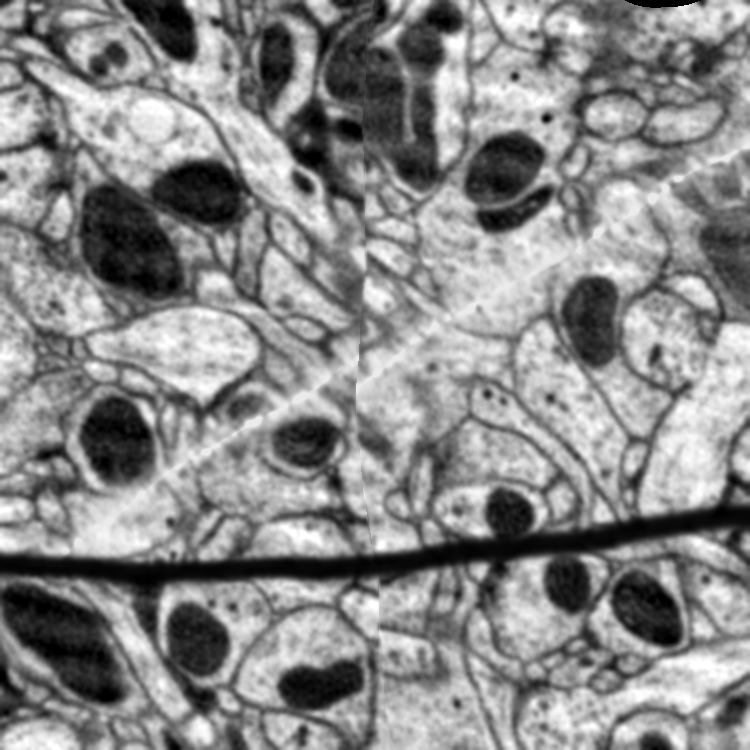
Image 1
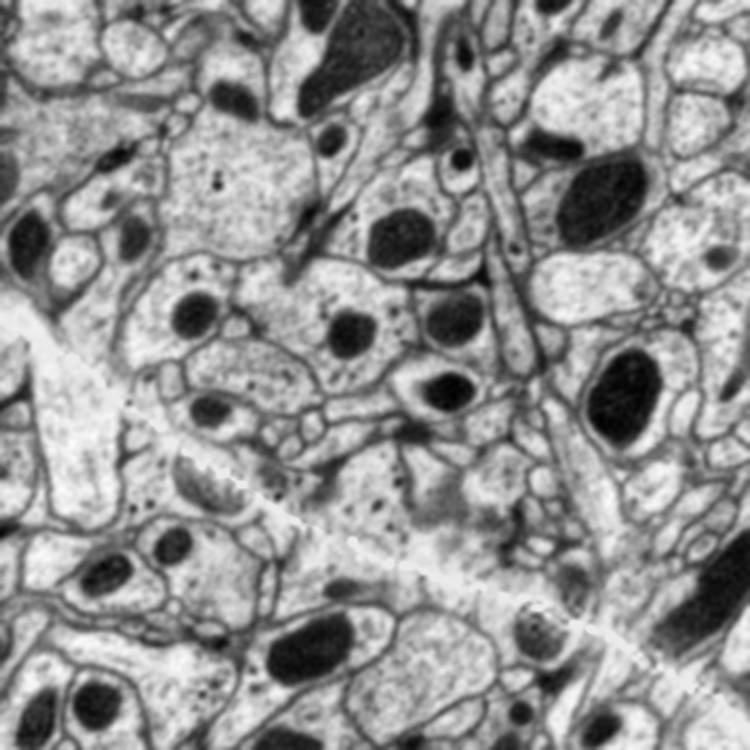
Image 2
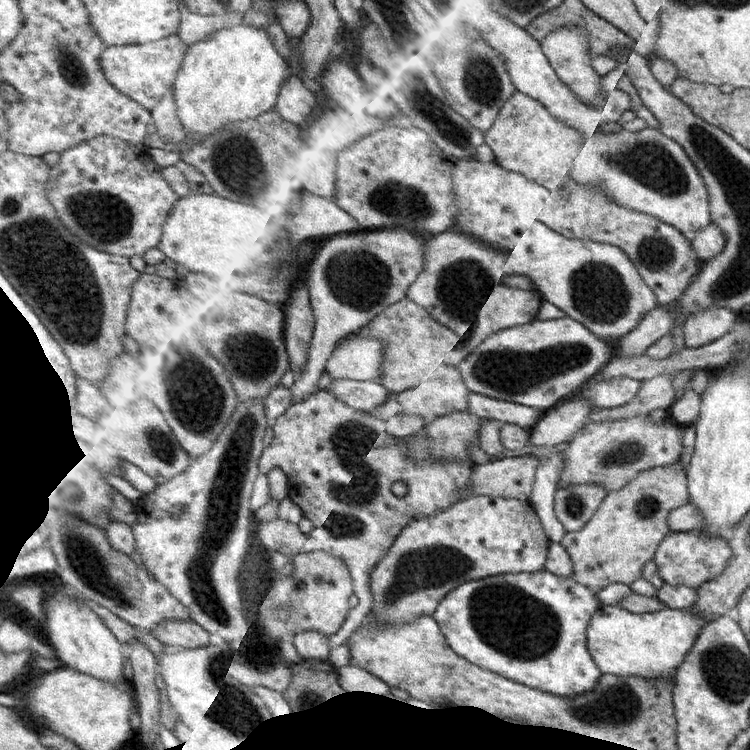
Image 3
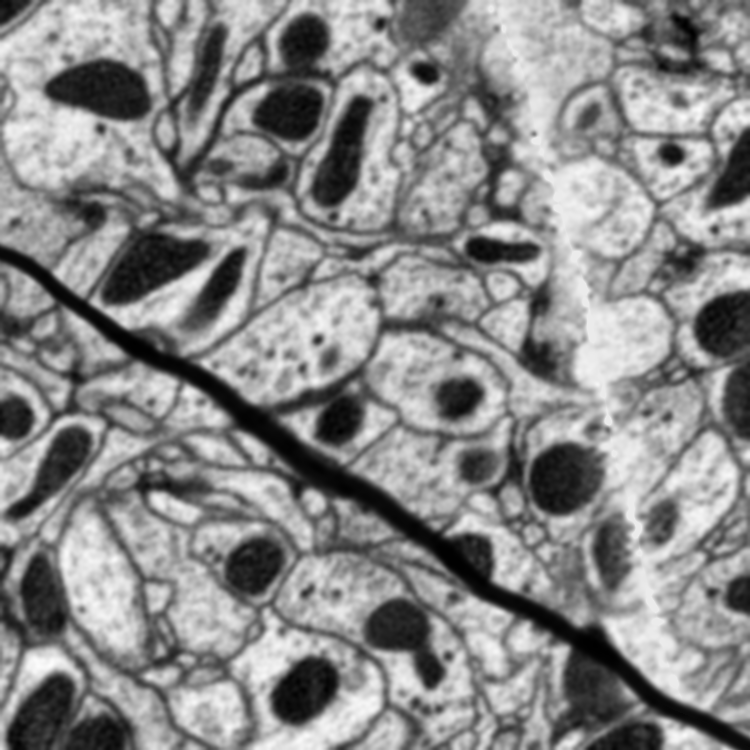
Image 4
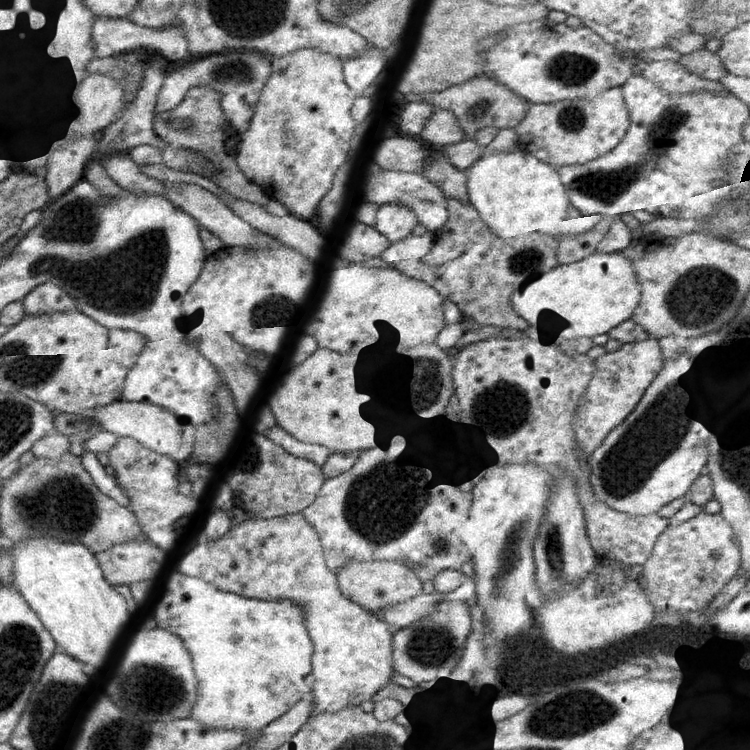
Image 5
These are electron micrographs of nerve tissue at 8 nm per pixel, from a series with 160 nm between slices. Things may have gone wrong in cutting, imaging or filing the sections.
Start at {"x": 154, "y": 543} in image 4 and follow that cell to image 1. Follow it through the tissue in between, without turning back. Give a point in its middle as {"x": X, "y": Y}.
{"x": 538, "y": 598}

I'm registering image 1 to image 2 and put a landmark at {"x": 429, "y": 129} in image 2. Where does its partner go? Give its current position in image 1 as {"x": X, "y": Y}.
{"x": 312, "y": 174}

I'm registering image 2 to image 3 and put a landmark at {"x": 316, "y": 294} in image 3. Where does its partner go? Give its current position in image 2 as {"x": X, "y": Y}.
{"x": 494, "y": 331}

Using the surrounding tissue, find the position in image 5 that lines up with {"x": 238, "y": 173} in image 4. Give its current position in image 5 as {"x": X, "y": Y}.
{"x": 181, "y": 130}

